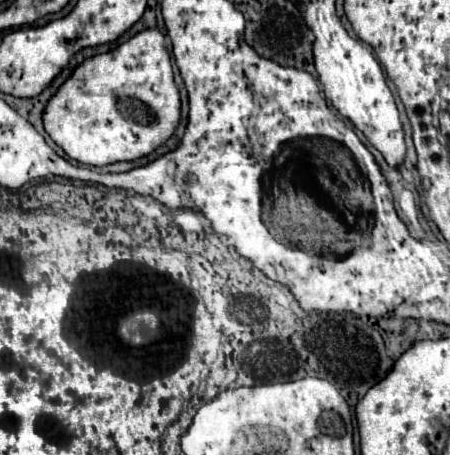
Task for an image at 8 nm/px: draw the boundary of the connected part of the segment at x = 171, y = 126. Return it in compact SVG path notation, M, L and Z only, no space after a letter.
M143 30L119 48L85 60L49 100L43 114L47 134L67 152L69 158L89 166L107 166L149 156L173 136L181 122L181 98L171 64L165 36L160 30Z

